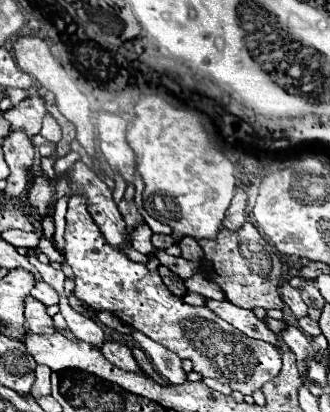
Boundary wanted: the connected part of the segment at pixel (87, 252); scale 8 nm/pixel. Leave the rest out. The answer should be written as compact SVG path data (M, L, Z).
M81 195L69 199L65 229L65 259L75 273L75 295L95 311L107 309L129 327L141 331L149 339L165 345L181 359L193 361L193 371L201 377L217 379L233 391L253 395L267 381L279 375L281 351L267 343L245 337L233 325L217 317L207 307L191 307L183 299L169 293L159 273L151 273L145 265L133 263L127 255L111 247L87 211Z

